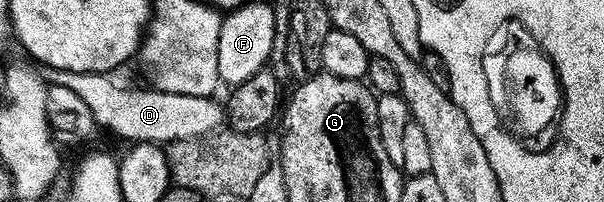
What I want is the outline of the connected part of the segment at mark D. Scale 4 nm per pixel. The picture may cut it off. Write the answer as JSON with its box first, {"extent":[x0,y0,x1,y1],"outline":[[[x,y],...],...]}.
{"extent":[37,65,224,143],"outline":[[[42,65],[37,74],[47,86],[69,87],[75,95],[80,95],[80,100],[90,108],[98,126],[103,130],[111,129],[126,143],[189,141],[191,137],[205,137],[215,132],[221,126],[218,124],[224,121],[223,106],[219,102],[217,105],[214,97],[176,95],[153,87],[130,93],[129,87],[113,81],[110,73],[77,73],[51,65]]]}

